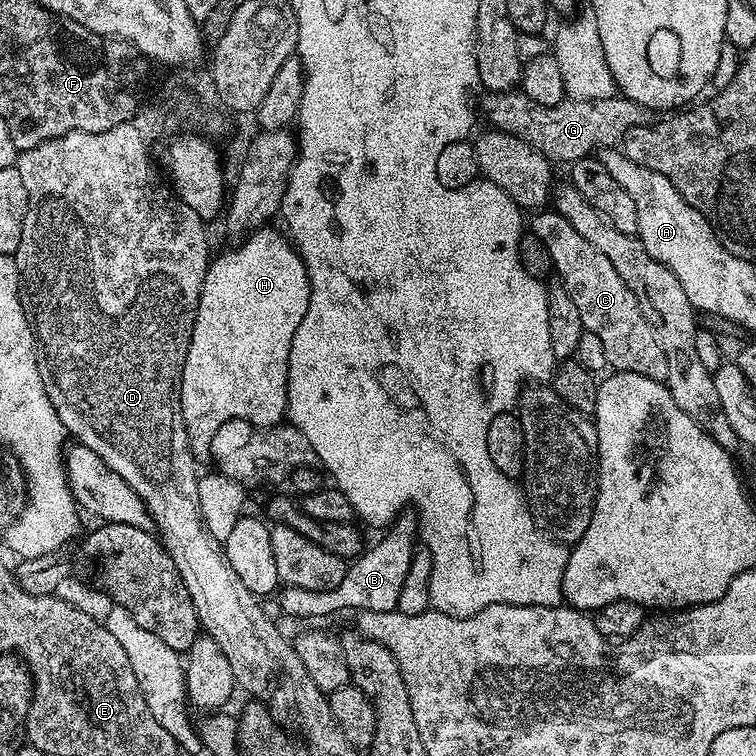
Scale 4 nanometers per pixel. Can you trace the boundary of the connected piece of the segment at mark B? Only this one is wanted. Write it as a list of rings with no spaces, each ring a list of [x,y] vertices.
[[[401,514],[392,521],[385,532],[388,533],[373,548],[372,545],[365,547],[364,551],[348,564],[346,574],[336,588],[302,590],[281,587],[278,592],[281,610],[288,616],[328,616],[331,612],[342,611],[343,608],[362,612],[396,611],[398,593],[402,591],[402,582],[406,578],[407,571],[410,570],[410,558],[418,544],[417,517],[412,514]]]

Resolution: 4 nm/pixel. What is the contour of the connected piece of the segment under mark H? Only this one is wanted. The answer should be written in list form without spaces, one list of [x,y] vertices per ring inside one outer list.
[[[265,226],[251,233],[245,244],[222,253],[217,260],[215,257],[209,263],[208,273],[202,282],[180,387],[188,444],[192,447],[192,455],[197,458],[211,453],[214,434],[229,422],[249,420],[256,424],[252,426],[264,430],[279,425],[285,419],[290,342],[294,342],[294,330],[298,330],[298,322],[306,318],[306,306],[310,306],[310,278],[304,259],[290,243],[289,237],[280,232],[275,232],[272,226]]]

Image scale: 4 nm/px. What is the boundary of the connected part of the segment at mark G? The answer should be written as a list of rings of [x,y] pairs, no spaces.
[[[519,90],[488,92],[485,97],[484,116],[492,123],[489,125],[493,129],[522,138],[522,142],[534,146],[534,150],[541,152],[548,161],[561,160],[564,166],[581,160],[583,156],[599,153],[602,148],[619,145],[626,130],[634,130],[634,126],[642,126],[650,120],[649,109],[619,94],[598,102],[565,98],[560,104],[549,108],[526,98]]]

